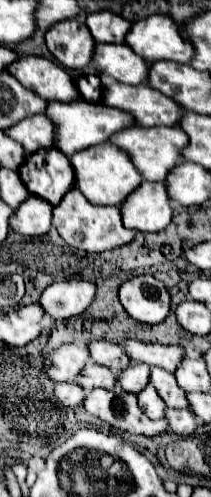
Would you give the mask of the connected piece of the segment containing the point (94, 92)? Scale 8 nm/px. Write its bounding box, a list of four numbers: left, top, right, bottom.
[76,76,102,102]

